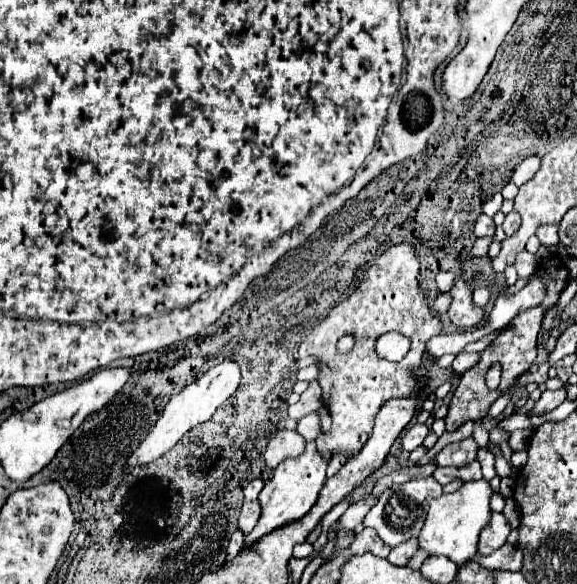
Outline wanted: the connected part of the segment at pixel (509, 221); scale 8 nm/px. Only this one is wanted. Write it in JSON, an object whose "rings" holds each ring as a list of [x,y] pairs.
{"rings":[[[512,211],[506,215],[505,220],[502,224],[502,228],[506,236],[511,236],[519,229],[520,224],[521,224],[520,215],[517,212]]]}

